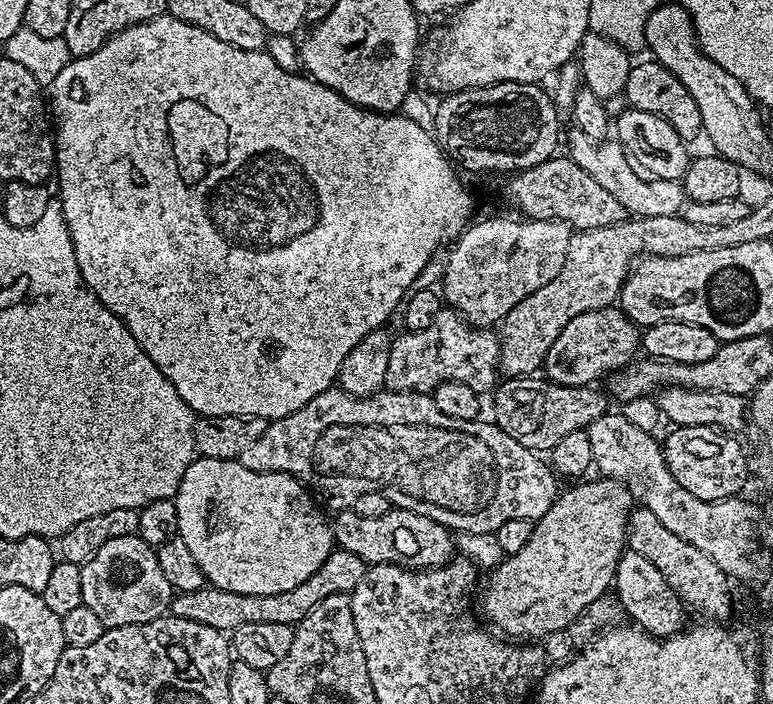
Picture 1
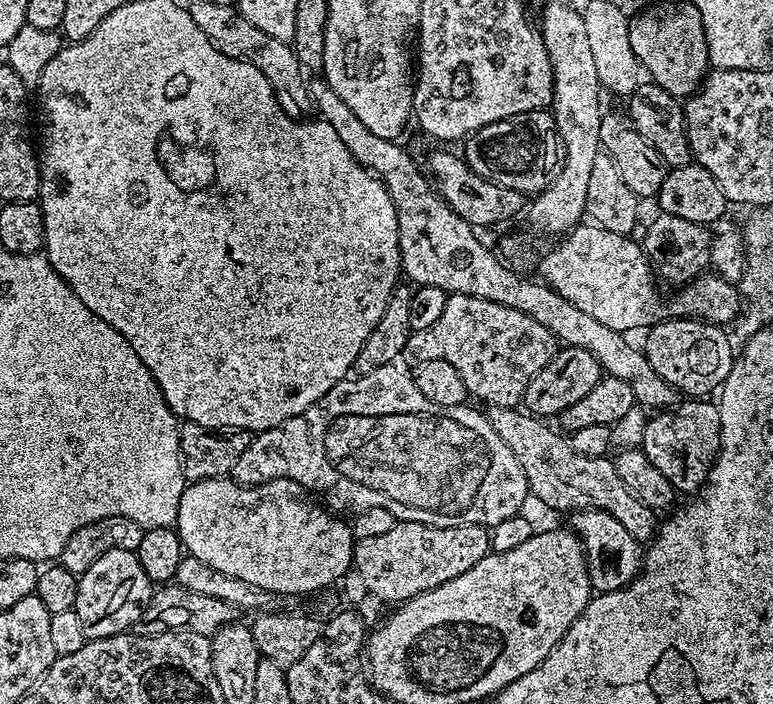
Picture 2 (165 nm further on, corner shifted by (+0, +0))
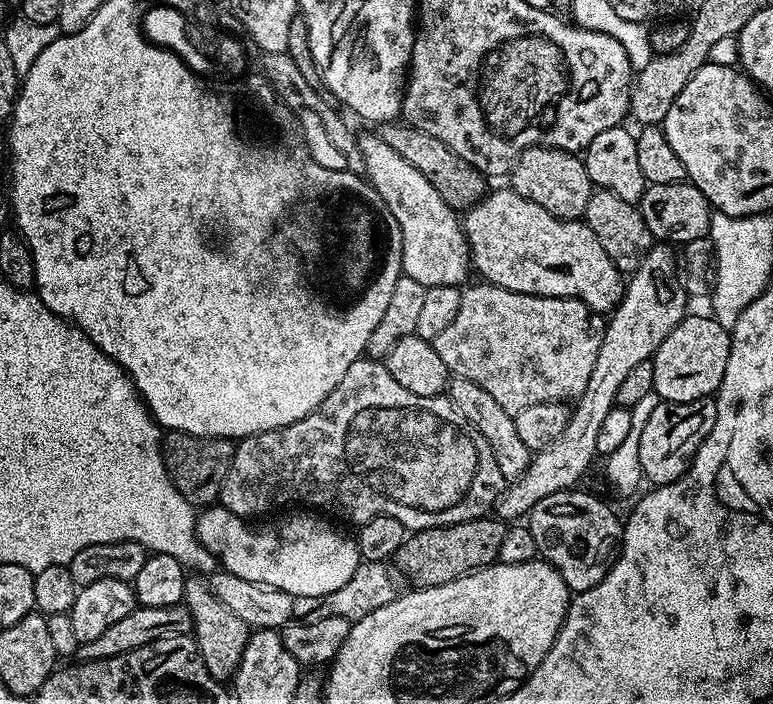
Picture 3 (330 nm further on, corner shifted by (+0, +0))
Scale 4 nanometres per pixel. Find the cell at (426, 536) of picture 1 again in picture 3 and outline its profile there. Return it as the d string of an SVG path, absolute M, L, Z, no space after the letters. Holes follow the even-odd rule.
M500 518L463 520L457 524L447 524L445 528L422 528L413 531L404 544L394 552L396 568L409 580L413 589L442 586L451 580L477 572L498 561L505 521Z

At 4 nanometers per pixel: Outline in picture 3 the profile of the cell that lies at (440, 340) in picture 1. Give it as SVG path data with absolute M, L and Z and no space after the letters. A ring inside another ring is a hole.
M480 282L477 288L463 289L458 314L442 334L431 344L446 362L453 377L478 382L502 410L515 414L526 406L551 401L568 384L572 398L579 398L590 382L591 370L599 354L601 337L592 329L593 313L581 300L569 300L563 296L531 296L499 288L497 284Z

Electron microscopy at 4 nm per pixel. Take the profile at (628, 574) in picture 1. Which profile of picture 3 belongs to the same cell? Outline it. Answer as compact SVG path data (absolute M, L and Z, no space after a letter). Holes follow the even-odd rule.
M577 490L552 493L528 513L528 525L541 557L562 574L569 591L585 592L602 581L615 563L623 539L623 525L600 499Z

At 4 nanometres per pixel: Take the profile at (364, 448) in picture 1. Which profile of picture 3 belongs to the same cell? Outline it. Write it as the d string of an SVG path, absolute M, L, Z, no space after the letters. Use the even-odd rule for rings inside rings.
M361 358L342 374L342 382L330 390L330 394L317 408L306 418L294 422L290 426L282 426L274 430L260 432L257 436L243 437L236 444L236 453L230 462L230 470L222 482L222 490L218 497L219 503L226 510L230 510L236 516L252 518L259 512L264 512L271 506L272 500L296 500L300 499L304 504L313 504L313 509L323 510L325 513L333 512L344 520L349 520L353 526L365 524L375 516L389 516L398 518L398 522L404 524L405 529L419 530L422 528L445 528L447 524L457 524L463 520L478 520L487 517L497 507L498 501L504 496L506 481L502 470L498 470L498 462L482 434L474 425L456 409L447 395L435 396L434 398L422 398L418 394L410 394L410 390L398 386L394 378L390 378L388 369L383 363L367 358Z

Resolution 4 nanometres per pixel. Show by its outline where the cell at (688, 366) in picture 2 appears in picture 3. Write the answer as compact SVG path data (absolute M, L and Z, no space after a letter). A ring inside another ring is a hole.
M685 315L651 356L655 395L661 401L670 402L694 402L703 396L712 396L726 374L726 362L730 358L731 349L729 329L722 327L711 315Z

